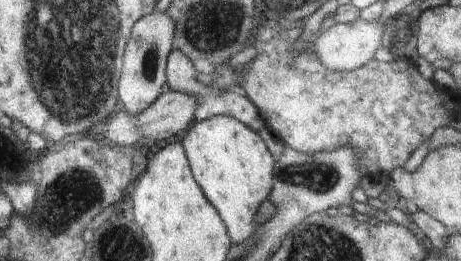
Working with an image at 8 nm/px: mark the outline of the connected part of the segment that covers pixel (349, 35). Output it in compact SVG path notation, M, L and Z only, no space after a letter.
M361 18L352 23L337 23L329 28L323 28L324 33L316 34L310 42L314 44L314 53L321 62L333 71L357 70L361 65L373 59L373 54L382 46L384 23L365 21Z

